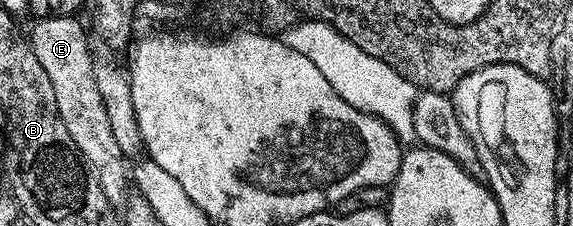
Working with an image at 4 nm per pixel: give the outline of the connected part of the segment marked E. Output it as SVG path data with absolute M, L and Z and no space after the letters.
M74 16L38 18L29 32L29 42L38 62L45 67L45 72L53 83L54 94L57 95L57 111L105 193L108 206L119 207L129 196L129 163L121 147L117 147L117 139L113 139L113 127L109 127L109 115L95 78L93 52L87 46L82 23L75 20L79 19Z

